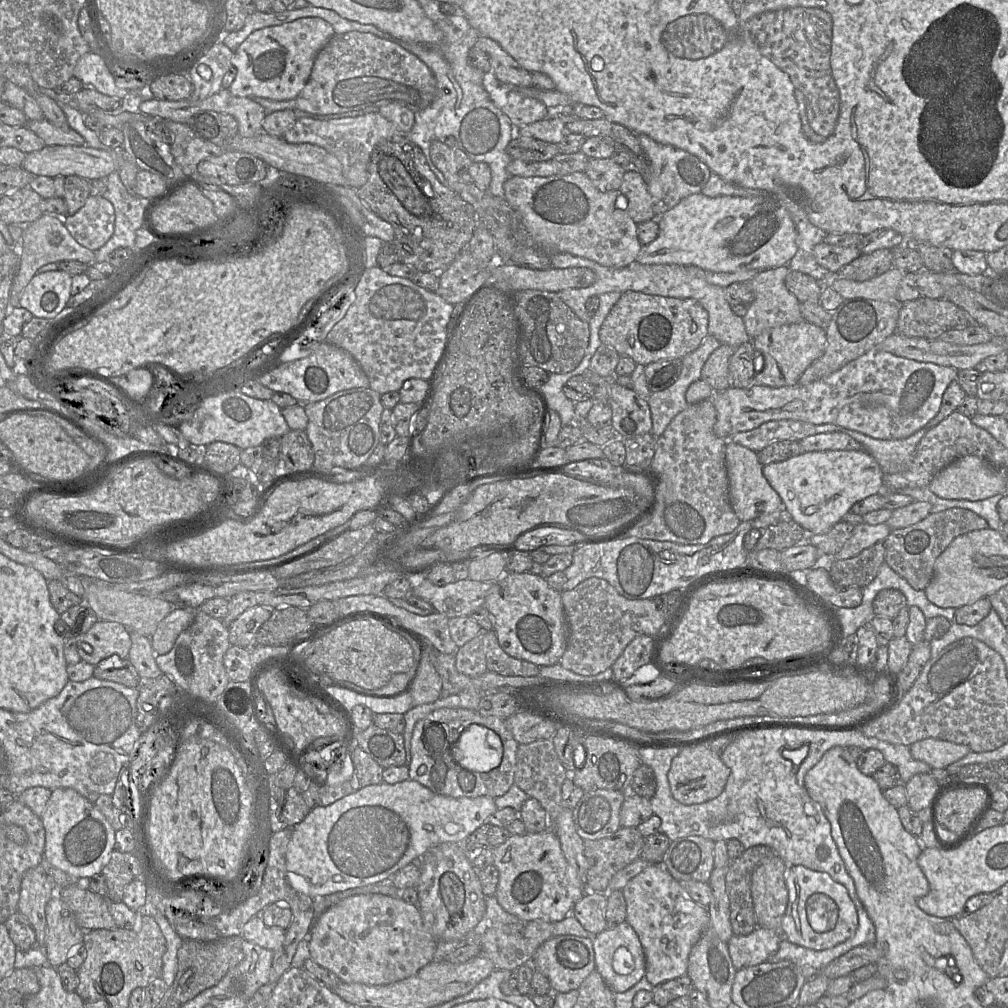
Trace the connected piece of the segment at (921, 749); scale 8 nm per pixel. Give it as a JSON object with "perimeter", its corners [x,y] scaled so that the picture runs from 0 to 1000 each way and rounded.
{"perimeter":[[[919,732],[902,740],[905,751],[926,763],[936,763],[954,753],[963,743],[954,738]]]}

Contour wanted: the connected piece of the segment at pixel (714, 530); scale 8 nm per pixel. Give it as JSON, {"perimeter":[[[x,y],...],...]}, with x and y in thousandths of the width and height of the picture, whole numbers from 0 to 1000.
{"perimeter":[[[699,396],[674,409],[651,435],[651,447],[643,467],[650,485],[650,502],[640,516],[616,534],[699,540],[732,523],[734,516],[723,495],[720,438],[708,431],[710,418],[711,408],[706,398]]]}

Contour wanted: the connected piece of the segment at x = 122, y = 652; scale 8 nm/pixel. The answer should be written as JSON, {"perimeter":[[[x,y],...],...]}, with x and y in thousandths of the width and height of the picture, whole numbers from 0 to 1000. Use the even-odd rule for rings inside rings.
{"perimeter":[[[96,616],[85,628],[74,632],[75,645],[80,655],[96,661],[96,659],[111,650],[117,650],[120,654],[127,654],[130,643],[130,631],[128,626],[119,618],[111,616]]]}

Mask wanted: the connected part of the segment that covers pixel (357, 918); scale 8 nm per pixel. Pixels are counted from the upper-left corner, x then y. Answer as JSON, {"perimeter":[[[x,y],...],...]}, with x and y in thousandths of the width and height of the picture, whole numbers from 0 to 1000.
{"perimeter":[[[379,887],[353,888],[336,894],[316,908],[306,935],[309,950],[339,974],[369,978],[413,966],[432,952],[436,937],[422,921],[415,899]]]}

